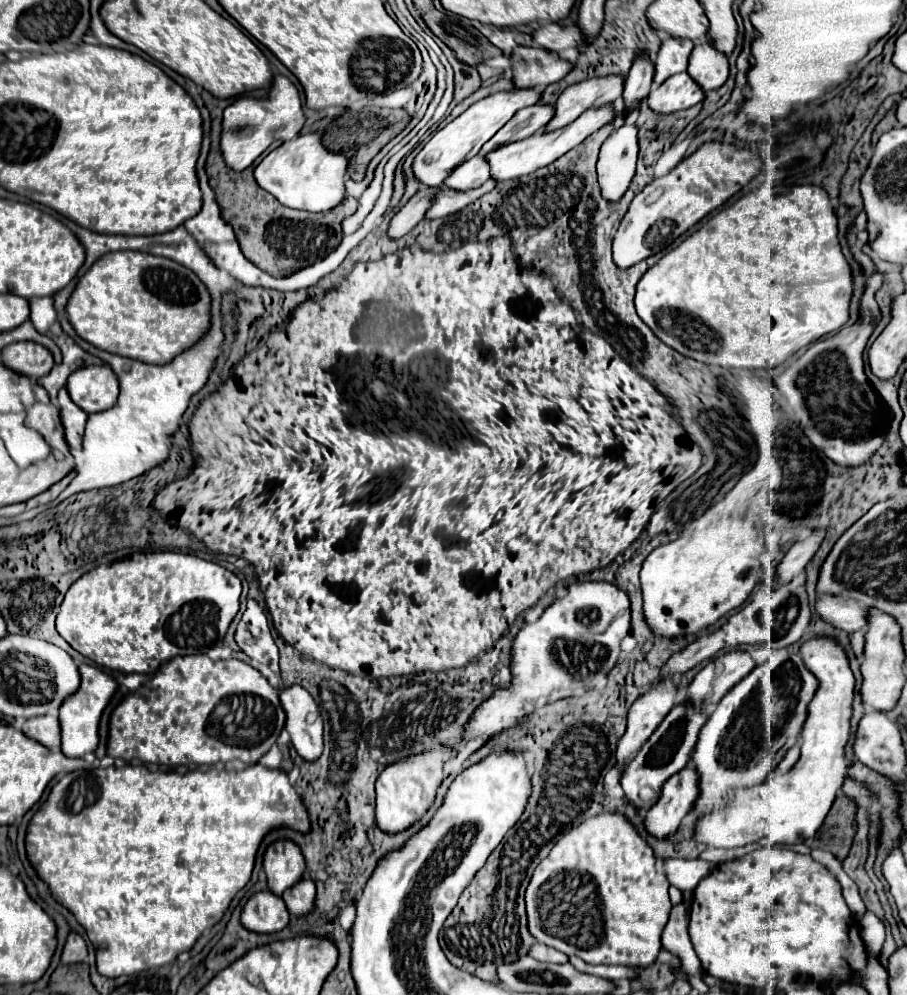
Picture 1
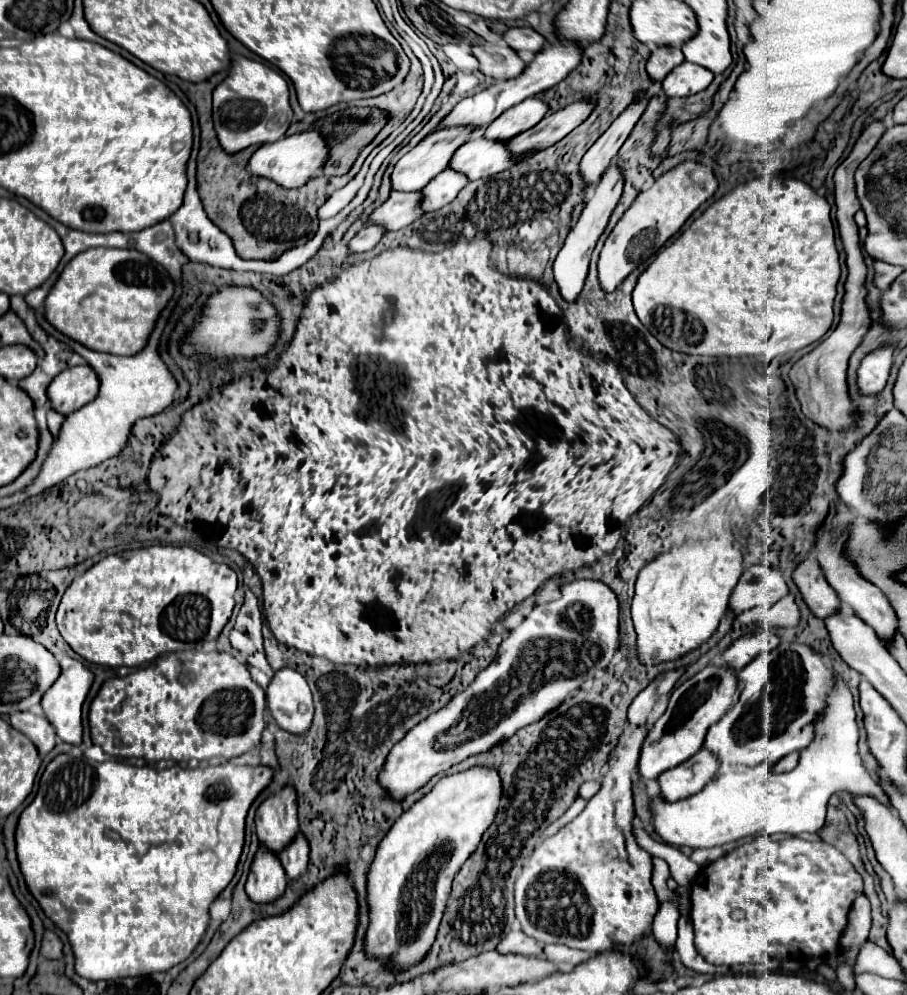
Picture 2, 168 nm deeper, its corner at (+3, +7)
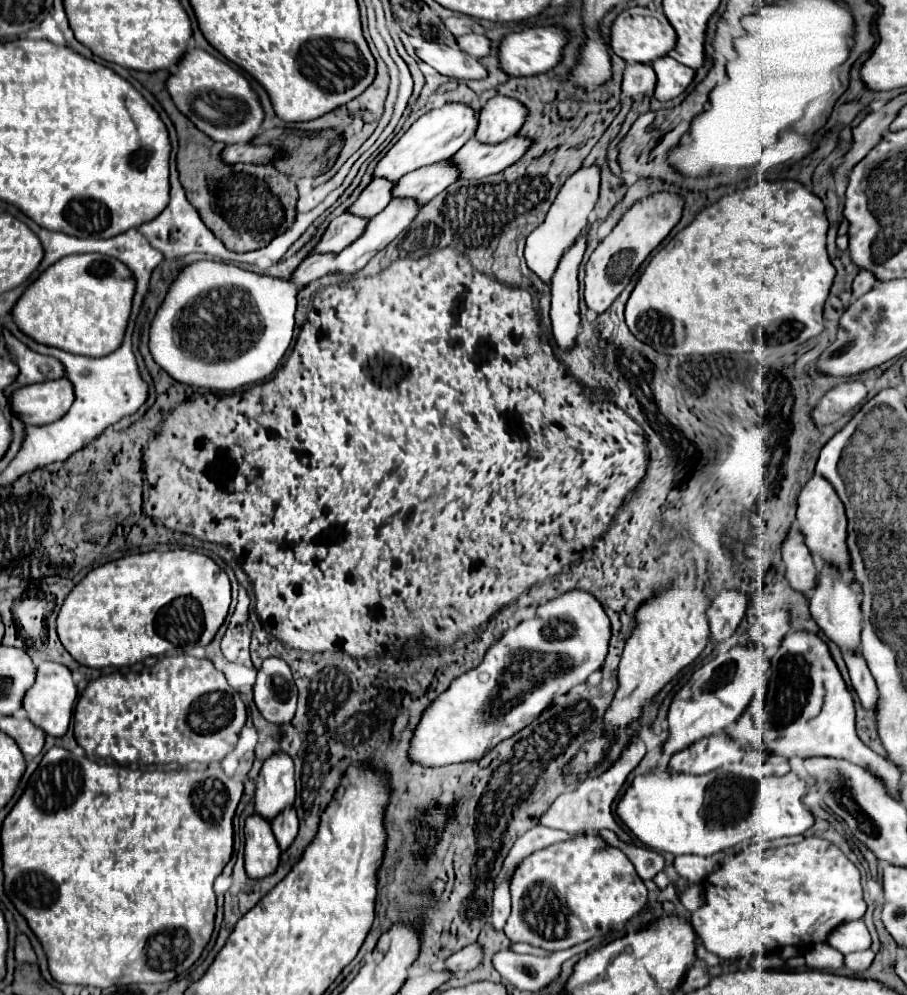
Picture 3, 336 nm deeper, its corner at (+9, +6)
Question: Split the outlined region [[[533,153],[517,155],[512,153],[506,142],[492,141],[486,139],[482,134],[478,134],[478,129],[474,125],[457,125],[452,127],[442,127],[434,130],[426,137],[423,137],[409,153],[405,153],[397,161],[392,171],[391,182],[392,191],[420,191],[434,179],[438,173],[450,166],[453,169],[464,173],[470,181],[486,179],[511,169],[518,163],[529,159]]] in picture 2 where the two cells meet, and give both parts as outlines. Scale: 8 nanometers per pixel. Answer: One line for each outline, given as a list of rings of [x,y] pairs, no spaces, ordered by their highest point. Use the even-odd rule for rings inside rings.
[[[457,125],[452,127],[442,127],[434,130],[426,137],[423,137],[409,153],[405,153],[401,159],[397,161],[392,171],[391,182],[392,191],[420,191],[434,179],[438,173],[447,169],[451,162],[452,155],[455,151],[466,145],[467,141],[475,138],[478,129],[474,125]]]
[[[482,134],[467,141],[452,155],[449,166],[464,173],[470,181],[486,179],[511,169],[529,159],[533,153],[512,153],[506,142],[486,139]]]

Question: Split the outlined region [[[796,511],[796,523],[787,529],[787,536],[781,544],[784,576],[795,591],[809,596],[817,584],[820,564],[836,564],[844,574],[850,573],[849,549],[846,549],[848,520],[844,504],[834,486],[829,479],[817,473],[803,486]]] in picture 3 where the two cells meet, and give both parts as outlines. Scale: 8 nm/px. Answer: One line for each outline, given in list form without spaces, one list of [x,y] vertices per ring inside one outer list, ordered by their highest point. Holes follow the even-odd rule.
[[[814,473],[803,486],[798,496],[796,527],[804,537],[806,546],[819,564],[832,563],[838,565],[844,574],[849,574],[850,557],[846,549],[848,520],[844,504],[829,479]]]
[[[796,525],[787,529],[787,536],[781,544],[781,554],[784,565],[784,576],[795,591],[809,596],[817,584],[819,562],[805,543],[803,533]]]

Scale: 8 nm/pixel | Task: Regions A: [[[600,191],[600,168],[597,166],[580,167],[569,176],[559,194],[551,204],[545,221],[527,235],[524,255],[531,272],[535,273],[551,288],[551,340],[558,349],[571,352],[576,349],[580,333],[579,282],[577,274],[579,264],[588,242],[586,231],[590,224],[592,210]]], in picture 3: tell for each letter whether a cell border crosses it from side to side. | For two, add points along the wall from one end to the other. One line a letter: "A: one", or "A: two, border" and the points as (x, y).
A: two, border (585, 234), (559, 260), (559, 264), (551, 276), (551, 285)

